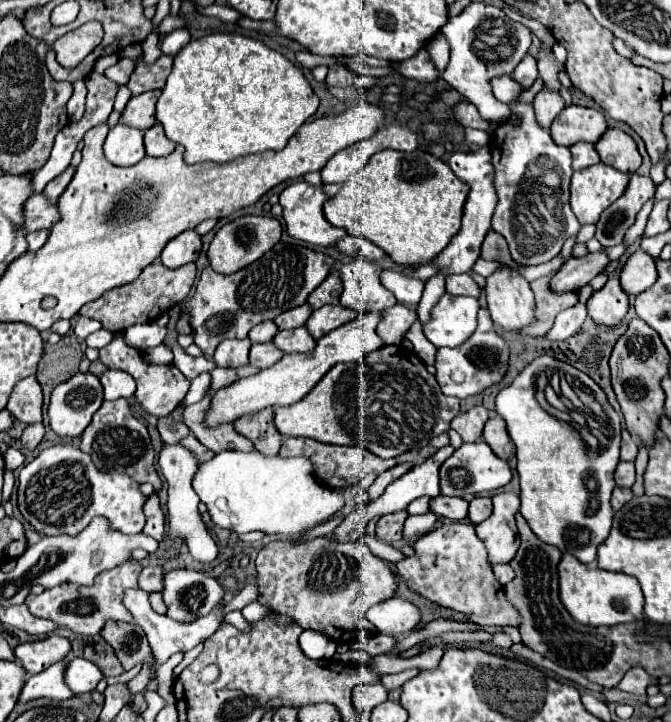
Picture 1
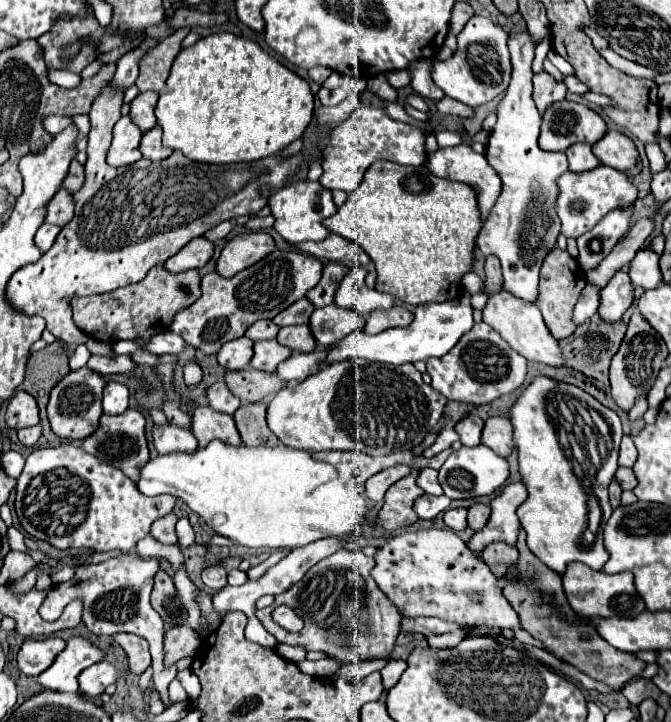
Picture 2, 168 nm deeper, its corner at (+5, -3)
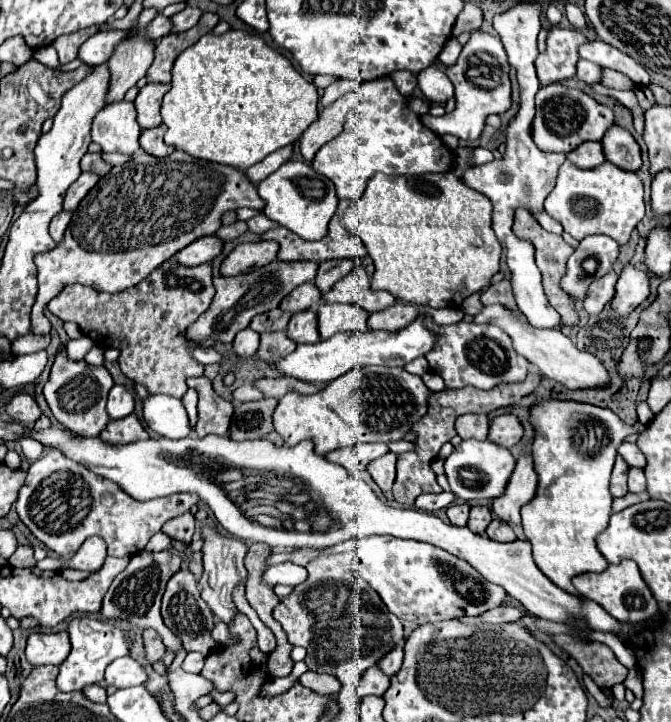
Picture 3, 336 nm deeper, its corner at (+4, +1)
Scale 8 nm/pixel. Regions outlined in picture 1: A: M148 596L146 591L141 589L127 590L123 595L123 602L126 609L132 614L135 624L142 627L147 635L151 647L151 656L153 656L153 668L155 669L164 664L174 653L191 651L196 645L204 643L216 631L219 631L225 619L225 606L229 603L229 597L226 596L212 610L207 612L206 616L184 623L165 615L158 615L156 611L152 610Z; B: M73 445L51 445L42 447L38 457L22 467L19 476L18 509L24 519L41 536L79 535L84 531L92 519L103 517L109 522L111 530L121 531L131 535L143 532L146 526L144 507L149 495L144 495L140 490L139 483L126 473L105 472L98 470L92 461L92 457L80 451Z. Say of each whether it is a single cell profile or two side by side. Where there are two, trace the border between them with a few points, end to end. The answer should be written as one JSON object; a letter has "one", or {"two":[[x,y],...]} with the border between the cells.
{"A":"one","B":"one"}

